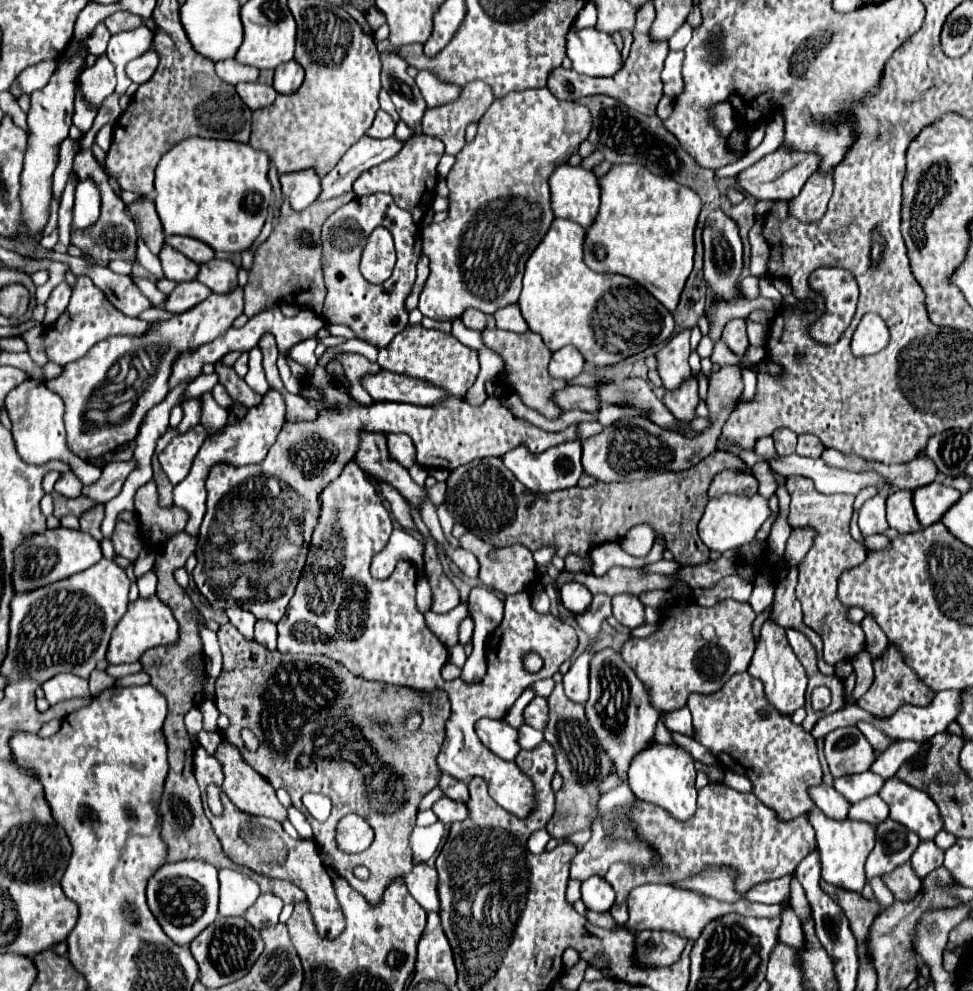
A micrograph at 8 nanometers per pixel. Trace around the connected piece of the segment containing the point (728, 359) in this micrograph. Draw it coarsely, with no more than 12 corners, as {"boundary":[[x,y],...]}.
{"boundary":[[723,339],[715,341],[711,361],[739,365],[743,357],[731,355]]}

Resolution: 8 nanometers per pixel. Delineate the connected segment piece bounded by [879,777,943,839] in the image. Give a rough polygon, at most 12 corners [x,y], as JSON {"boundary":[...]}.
{"boundary":[[891,777],[879,797],[891,819],[933,839],[943,829],[925,791]]}

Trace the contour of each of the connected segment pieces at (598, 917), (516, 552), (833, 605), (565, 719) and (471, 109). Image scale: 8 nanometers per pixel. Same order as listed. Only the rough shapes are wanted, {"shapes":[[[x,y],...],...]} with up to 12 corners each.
{"shapes":[[[587,911],[587,919],[603,929],[621,929],[609,913]],[[470,531],[460,546],[479,559],[481,583],[527,591],[537,565],[523,545],[491,547]],[[791,475],[787,523],[815,539],[799,563],[803,623],[835,665],[865,649],[837,599],[839,575],[867,557],[851,495],[819,495]],[[561,683],[547,697],[545,741],[563,787],[547,825],[563,841],[589,829],[613,773],[583,705]],[[471,81],[459,99],[425,111],[423,133],[465,145],[465,129],[495,101],[491,87]]]}

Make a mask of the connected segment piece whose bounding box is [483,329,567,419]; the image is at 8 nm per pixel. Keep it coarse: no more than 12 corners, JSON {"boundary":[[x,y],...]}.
{"boundary":[[485,329],[505,359],[499,375],[527,407],[549,419],[567,383],[547,371],[551,351],[533,331]]}

